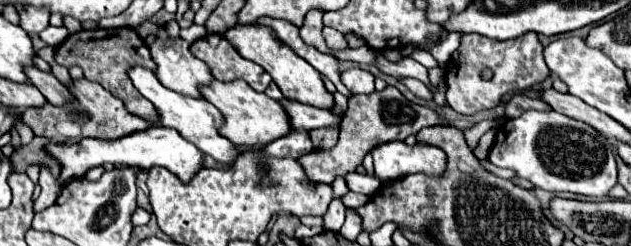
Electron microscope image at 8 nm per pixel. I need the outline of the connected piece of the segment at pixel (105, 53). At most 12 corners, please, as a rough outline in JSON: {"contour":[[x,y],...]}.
{"contour":[[135,29],[73,33],[55,61],[153,125],[161,115],[141,97],[129,69],[157,69]]}

